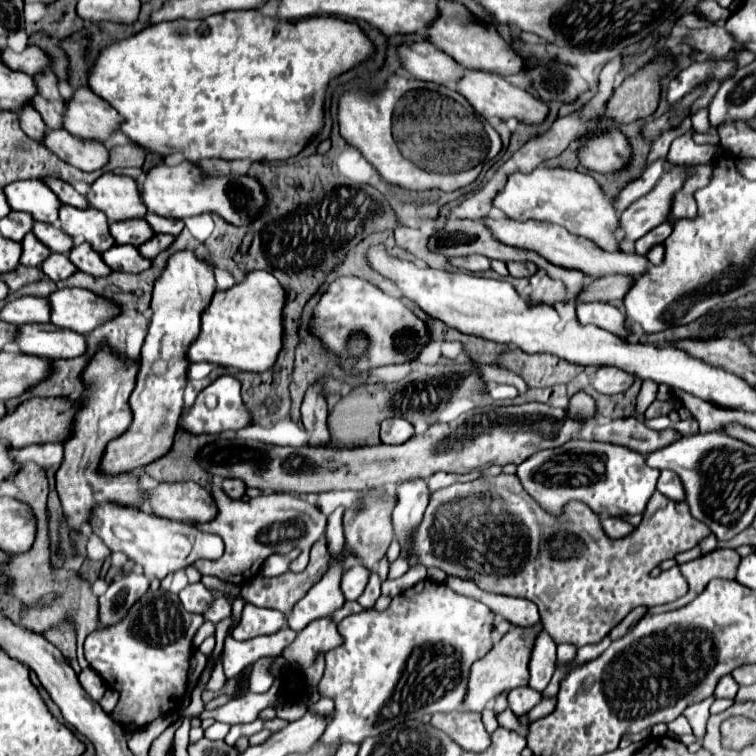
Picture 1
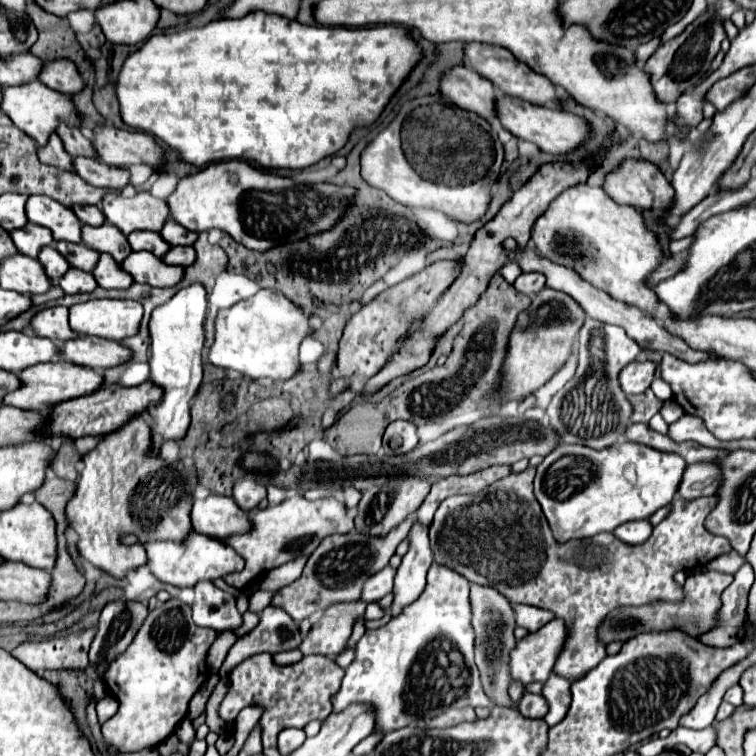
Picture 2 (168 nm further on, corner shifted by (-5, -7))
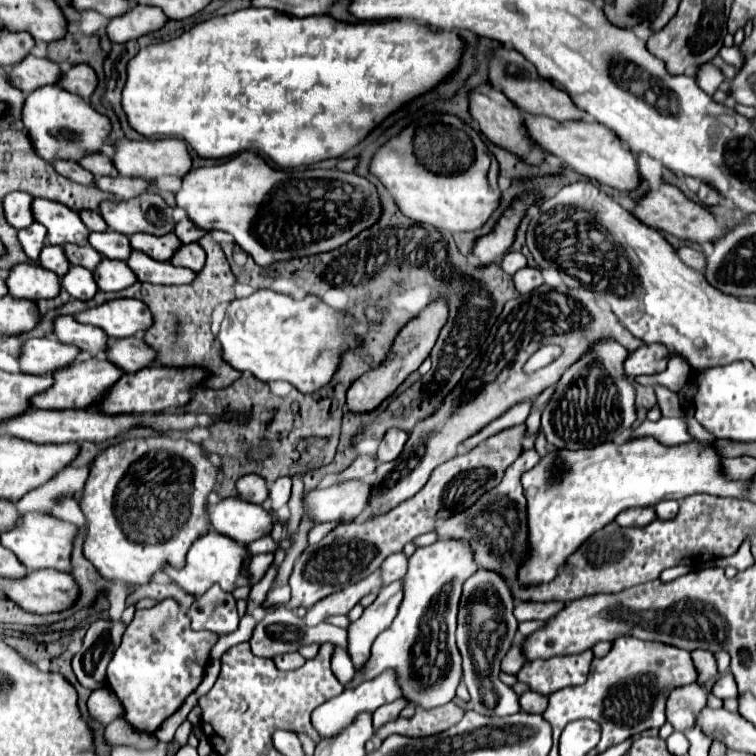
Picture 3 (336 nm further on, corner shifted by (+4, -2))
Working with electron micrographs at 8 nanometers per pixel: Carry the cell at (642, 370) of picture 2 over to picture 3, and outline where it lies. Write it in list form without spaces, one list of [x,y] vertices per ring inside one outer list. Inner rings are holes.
[[[645,344],[639,350],[631,352],[625,360],[625,372],[629,376],[639,376],[639,374],[659,374],[667,368],[671,350],[665,344]]]

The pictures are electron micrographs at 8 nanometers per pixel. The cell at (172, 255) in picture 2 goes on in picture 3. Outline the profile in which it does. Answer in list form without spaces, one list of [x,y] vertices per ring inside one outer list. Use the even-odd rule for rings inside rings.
[[[185,244],[173,256],[173,266],[183,266],[193,272],[201,272],[205,266],[205,250],[199,244]]]

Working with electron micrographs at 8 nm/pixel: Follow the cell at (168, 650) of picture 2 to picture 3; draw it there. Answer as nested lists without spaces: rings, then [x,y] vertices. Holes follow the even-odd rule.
[[[171,598],[149,610],[137,610],[107,668],[107,682],[125,708],[123,718],[135,730],[153,734],[197,690],[217,640],[219,634],[195,632],[181,606]]]

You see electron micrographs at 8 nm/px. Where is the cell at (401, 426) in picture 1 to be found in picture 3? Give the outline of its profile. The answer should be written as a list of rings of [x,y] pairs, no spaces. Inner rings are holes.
[[[391,428],[391,430],[385,434],[385,438],[381,440],[381,446],[379,446],[379,452],[377,452],[379,462],[391,462],[391,460],[395,460],[395,458],[401,454],[407,438],[409,438],[409,436],[407,436],[405,430]]]

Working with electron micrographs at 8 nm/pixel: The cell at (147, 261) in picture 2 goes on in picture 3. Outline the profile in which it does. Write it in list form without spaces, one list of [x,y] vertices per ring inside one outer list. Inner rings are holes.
[[[139,250],[131,252],[127,264],[137,274],[139,282],[149,282],[149,284],[181,286],[181,284],[191,284],[193,278],[197,276],[193,270],[177,268],[171,262],[157,262],[147,254],[141,254]]]

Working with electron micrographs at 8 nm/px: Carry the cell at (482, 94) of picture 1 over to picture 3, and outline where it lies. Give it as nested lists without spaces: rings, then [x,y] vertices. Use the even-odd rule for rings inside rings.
[[[533,116],[527,120],[527,130],[531,138],[549,154],[559,156],[575,172],[597,180],[599,184],[611,186],[619,192],[631,192],[639,188],[641,174],[637,166],[637,156],[623,148],[621,140],[613,130],[601,126],[595,120],[577,120],[577,122],[557,122],[545,116]]]

